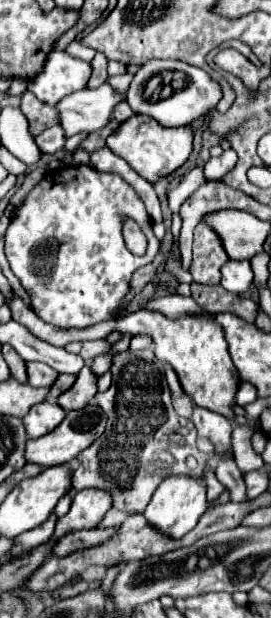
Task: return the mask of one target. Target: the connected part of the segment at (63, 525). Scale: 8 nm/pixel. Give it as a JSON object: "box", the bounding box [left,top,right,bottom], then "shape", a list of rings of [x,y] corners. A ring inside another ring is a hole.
{"box":[53,488,111,542],"shape":[[[93,488],[77,492],[73,496],[69,512],[57,520],[53,540],[57,542],[59,538],[83,528],[95,528],[109,508],[111,508],[111,498],[107,492]]]}

